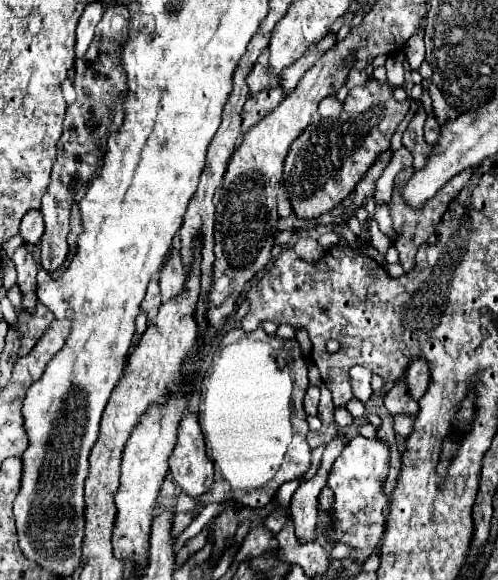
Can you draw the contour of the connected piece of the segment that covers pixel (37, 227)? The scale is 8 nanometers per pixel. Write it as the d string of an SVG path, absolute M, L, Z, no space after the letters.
M33 209L33 211L25 213L25 217L21 219L19 235L27 243L39 243L41 235L43 235L43 215L39 213L39 209Z

